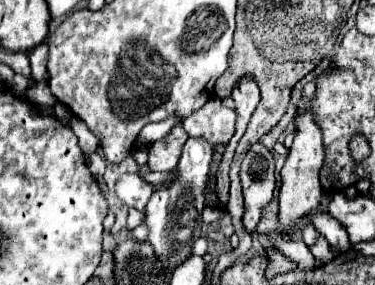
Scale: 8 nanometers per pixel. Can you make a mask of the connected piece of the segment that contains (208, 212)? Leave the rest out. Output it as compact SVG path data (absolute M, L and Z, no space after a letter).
M206 205L202 211L201 217L205 223L214 224L225 212L226 211L220 210L216 207Z

